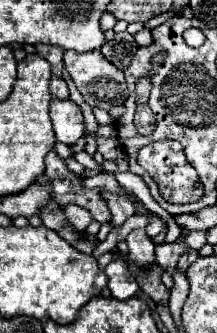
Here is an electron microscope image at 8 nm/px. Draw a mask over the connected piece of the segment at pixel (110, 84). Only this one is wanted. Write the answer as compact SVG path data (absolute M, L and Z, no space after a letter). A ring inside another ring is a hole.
M68 50L64 52L64 64L88 106L108 112L110 108L126 102L124 74L98 50L88 54Z

